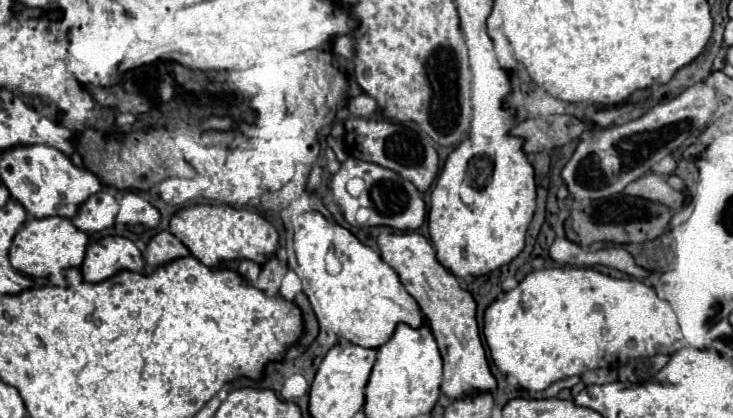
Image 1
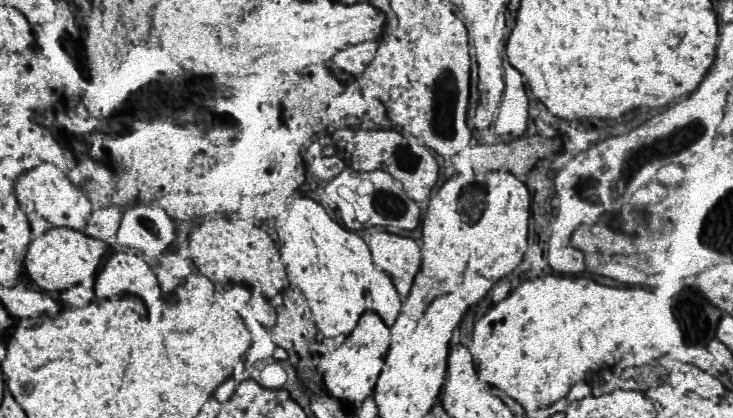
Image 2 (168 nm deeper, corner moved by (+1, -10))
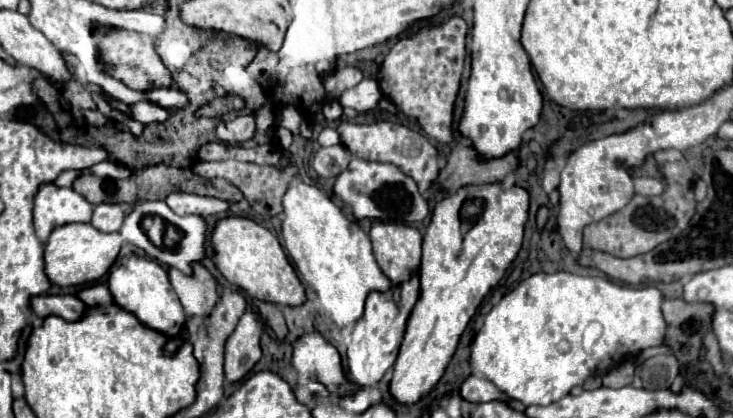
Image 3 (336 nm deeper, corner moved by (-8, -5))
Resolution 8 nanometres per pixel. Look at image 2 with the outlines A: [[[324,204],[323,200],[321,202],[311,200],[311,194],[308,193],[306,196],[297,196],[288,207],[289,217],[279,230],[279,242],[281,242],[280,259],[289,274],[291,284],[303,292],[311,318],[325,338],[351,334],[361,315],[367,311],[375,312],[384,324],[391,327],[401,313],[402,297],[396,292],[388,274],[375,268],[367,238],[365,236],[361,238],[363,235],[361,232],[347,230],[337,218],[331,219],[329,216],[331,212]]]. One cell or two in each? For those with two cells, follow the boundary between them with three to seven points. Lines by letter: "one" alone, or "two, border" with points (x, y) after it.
A: one

